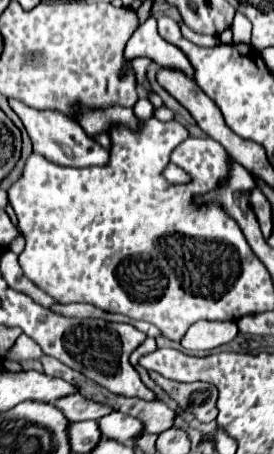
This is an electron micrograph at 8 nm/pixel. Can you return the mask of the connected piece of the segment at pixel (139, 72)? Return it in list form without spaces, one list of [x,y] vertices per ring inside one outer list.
[[[147,57],[136,58],[131,61],[138,85],[145,87],[146,89],[150,89],[150,83],[146,77],[146,69],[147,65],[151,62],[152,60]]]

